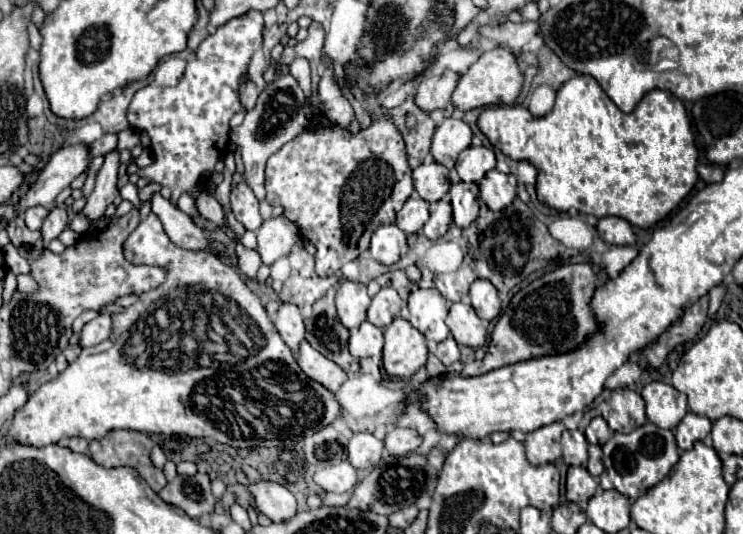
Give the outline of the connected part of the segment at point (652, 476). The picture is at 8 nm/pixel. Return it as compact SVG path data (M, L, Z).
M647 422L641 428L633 430L631 434L613 434L605 444L603 444L603 464L605 472L601 474L601 488L609 490L615 488L627 498L635 500L641 494L645 494L651 486L661 482L669 470L677 464L679 460L679 450L677 442L671 430L661 430L655 424Z

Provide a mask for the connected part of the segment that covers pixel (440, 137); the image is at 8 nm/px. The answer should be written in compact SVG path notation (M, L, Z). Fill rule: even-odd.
M445 118L443 124L435 130L431 154L435 162L443 164L445 168L453 168L457 156L471 146L471 128L461 118Z

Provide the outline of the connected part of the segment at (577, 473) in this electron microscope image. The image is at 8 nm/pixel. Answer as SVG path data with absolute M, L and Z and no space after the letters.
M569 468L566 476L566 499L569 502L579 504L583 510L587 506L587 500L597 492L599 484L597 480L583 468Z

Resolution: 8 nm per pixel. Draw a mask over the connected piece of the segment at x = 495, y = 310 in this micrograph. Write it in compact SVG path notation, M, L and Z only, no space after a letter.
M475 280L469 290L471 306L475 308L477 316L483 320L493 320L501 312L501 300L497 296L497 288L489 280Z

